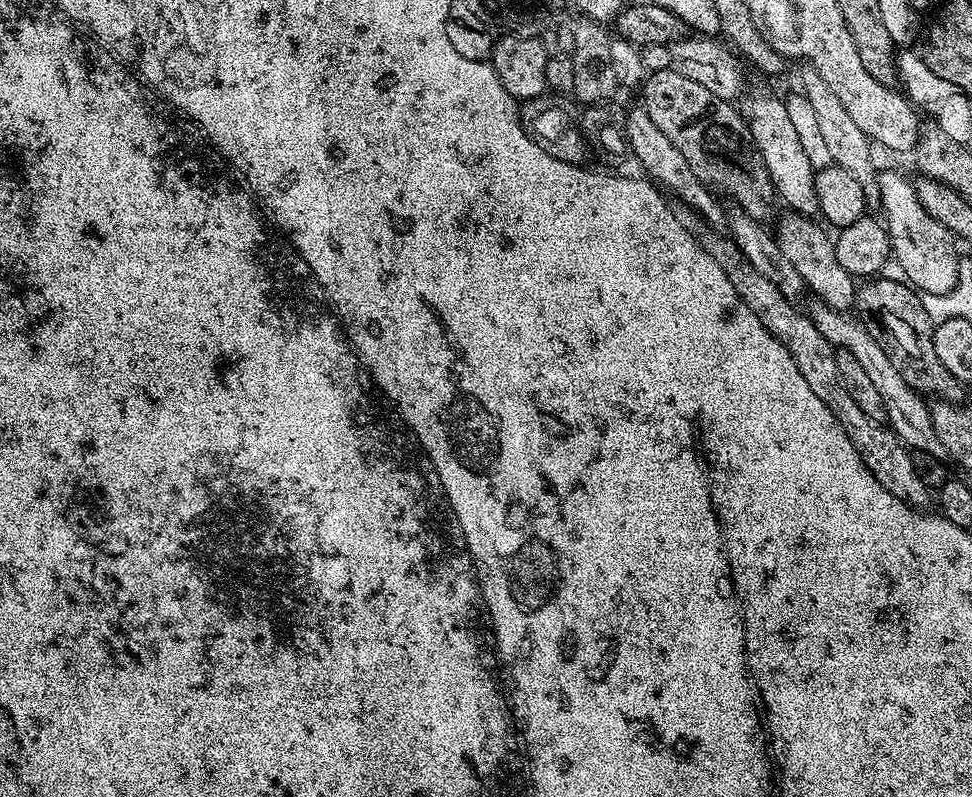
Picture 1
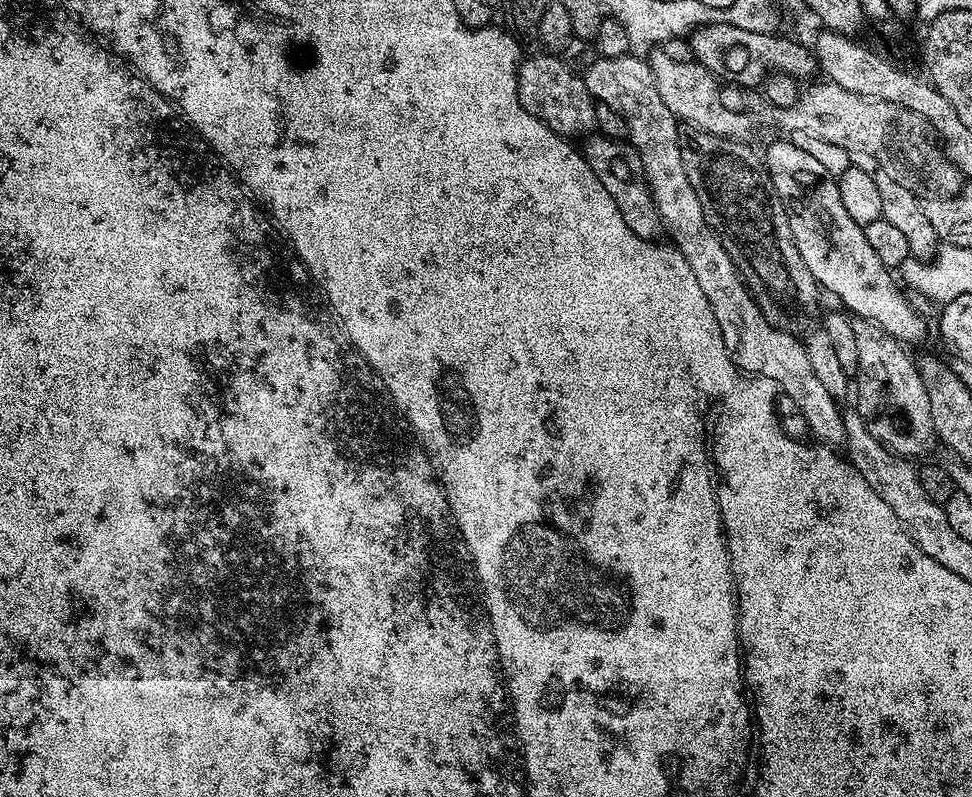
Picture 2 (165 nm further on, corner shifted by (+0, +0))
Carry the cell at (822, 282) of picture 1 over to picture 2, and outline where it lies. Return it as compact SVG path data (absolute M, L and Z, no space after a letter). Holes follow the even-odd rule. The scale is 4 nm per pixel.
M853 319L854 342L858 346L859 369L854 377L855 411L866 422L870 434L882 442L893 456L924 456L936 440L930 418L930 394L922 386L917 361L907 347L895 340L882 326L869 320Z

